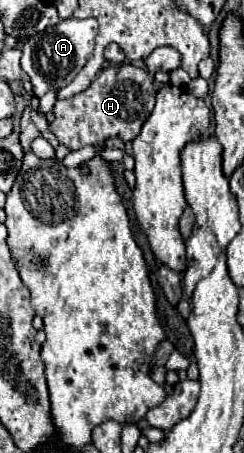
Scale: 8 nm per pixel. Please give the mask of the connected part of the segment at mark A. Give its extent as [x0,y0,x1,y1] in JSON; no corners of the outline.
[21,18,97,98]

